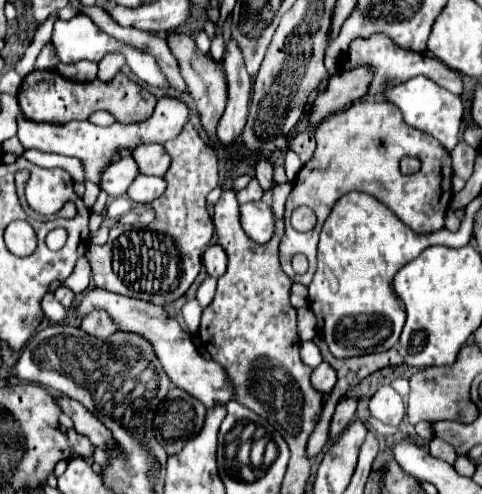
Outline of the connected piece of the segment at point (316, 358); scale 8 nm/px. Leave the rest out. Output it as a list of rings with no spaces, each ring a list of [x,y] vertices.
[[[311,340],[309,342],[301,342],[301,360],[307,366],[311,366],[311,368],[315,368],[315,366],[319,366],[323,362],[321,352],[319,352],[319,348],[317,348],[315,342],[311,342]]]

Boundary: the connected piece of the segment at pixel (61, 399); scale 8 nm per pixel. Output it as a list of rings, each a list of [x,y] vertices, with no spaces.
[[[57,396],[55,400],[59,402],[63,414],[67,414],[73,420],[73,424],[75,424],[75,428],[77,428],[79,434],[89,436],[89,440],[95,446],[105,448],[107,440],[111,440],[111,438],[109,438],[107,430],[103,428],[103,424],[99,420],[95,420],[95,416],[89,410],[85,410],[77,400],[71,400],[67,396]]]

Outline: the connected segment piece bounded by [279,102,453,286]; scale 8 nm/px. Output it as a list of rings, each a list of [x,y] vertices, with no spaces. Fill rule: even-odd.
[[[355,102],[349,108],[327,116],[315,130],[315,138],[317,150],[297,174],[285,204],[285,234],[279,244],[279,260],[283,272],[287,272],[293,282],[303,286],[311,282],[317,266],[317,242],[321,226],[335,202],[347,192],[361,190],[385,202],[387,208],[413,232],[433,234],[443,228],[443,218],[451,202],[451,156],[435,138],[431,138],[431,134],[423,134],[421,130],[407,126],[391,102]],[[405,156],[421,160],[421,170],[411,178],[399,172],[399,162]],[[303,204],[317,214],[317,226],[305,234],[293,230],[289,224],[293,208]],[[297,252],[303,252],[309,260],[309,270],[303,276],[295,274],[291,268],[291,258]]]

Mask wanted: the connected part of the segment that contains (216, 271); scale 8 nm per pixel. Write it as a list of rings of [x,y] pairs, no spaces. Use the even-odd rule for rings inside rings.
[[[211,244],[211,246],[205,250],[205,254],[203,254],[203,264],[205,264],[205,270],[207,270],[211,276],[219,278],[219,276],[225,272],[225,268],[227,268],[227,254],[223,252],[223,246]]]

